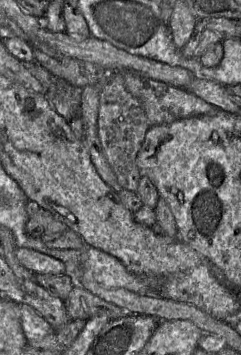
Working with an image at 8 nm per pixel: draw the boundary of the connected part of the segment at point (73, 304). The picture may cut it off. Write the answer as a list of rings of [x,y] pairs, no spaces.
[[[80,285],[74,286],[64,303],[71,320],[85,321],[97,315],[106,315],[113,320],[134,315],[125,308],[101,299]]]

